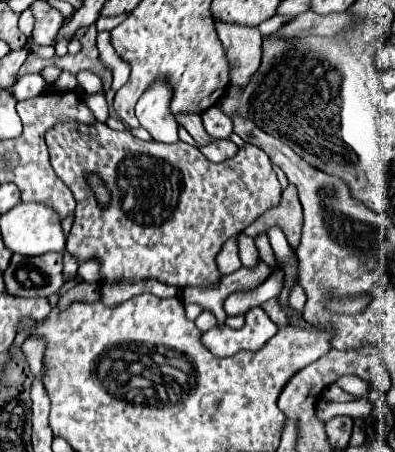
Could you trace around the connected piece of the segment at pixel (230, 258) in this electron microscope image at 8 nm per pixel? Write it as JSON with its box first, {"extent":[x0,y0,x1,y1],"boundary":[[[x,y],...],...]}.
{"extent":[217,237,241,275],"boundary":[[[231,237],[219,251],[217,255],[217,269],[221,275],[229,275],[233,271],[237,271],[241,267],[239,255],[237,255],[237,241],[235,237]]]}

